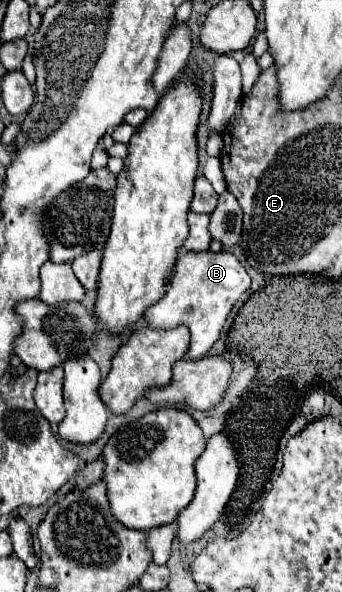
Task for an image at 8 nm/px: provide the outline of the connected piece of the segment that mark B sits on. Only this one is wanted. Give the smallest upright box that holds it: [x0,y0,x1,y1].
[142,251,250,359]

